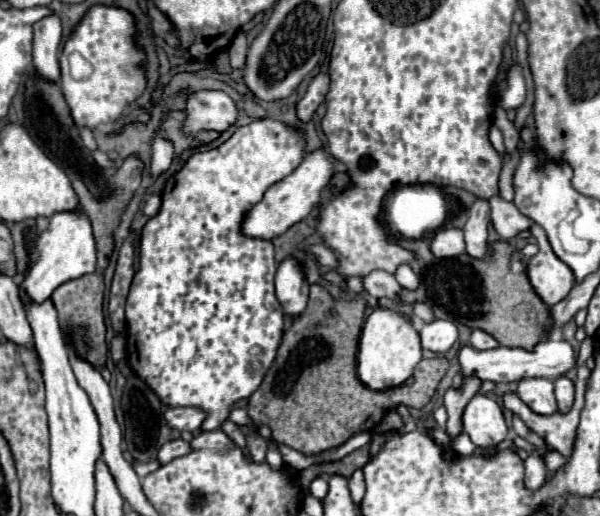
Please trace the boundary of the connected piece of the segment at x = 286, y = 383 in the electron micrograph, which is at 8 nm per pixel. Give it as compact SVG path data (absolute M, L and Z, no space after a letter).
M311 286L307 308L295 316L293 324L285 330L273 366L259 390L249 398L249 416L257 426L267 424L279 444L297 448L303 454L319 454L347 442L361 430L375 428L395 402L405 402L405 388L423 388L421 382L429 382L425 388L429 388L431 400L439 380L449 368L447 358L421 360L423 366L417 366L413 374L413 382L419 384L411 386L377 392L357 378L357 344L365 308L365 300L335 300L323 286Z

